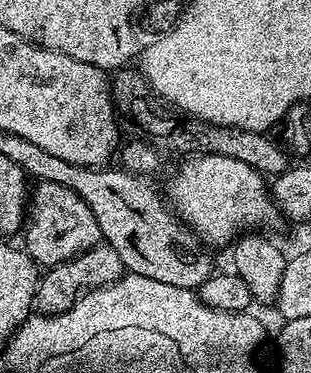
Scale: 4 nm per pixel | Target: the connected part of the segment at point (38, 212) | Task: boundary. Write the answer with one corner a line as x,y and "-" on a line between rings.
43,180
33,185
28,200
28,215
24,221
25,236
24,250
39,266
63,264
103,243
100,222
96,222
96,214
92,214
88,202
84,202
84,198
80,198
80,194
68,186
60,186
60,182

